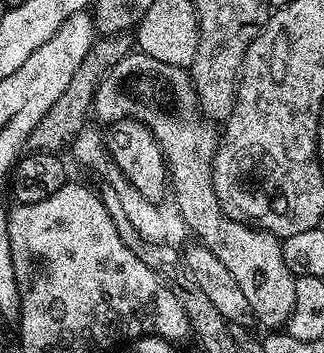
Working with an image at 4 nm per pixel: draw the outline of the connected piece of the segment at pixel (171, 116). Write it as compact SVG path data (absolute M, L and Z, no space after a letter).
M130 53L123 57L117 64L115 64L110 70L103 76L100 85L97 87L91 104L92 114L97 114L102 119L105 125L110 123L116 123L118 119L135 119L139 123L145 124L149 131L155 137L158 147L161 148L161 153L164 156L165 165L168 171L167 175L167 187L171 192L171 199L173 195L173 203L177 206L177 211L181 214L181 219L194 231L196 238L206 247L211 249L211 253L215 253L215 257L219 257L219 261L223 261L223 266L227 268L227 273L231 273L231 277L235 277L236 284L239 285L239 289L243 293L243 297L247 297L247 305L251 305L251 313L253 319L256 322L261 322L263 326L269 327L265 329L281 329L288 324L291 317L291 309L295 305L295 281L297 276L291 273L291 270L287 269L287 265L284 264L283 253L281 252L282 240L276 235L271 235L267 231L260 229L254 229L252 226L246 225L244 222L230 219L221 209L221 203L217 200L217 194L213 189L213 157L217 152L217 145L219 142L219 127L212 119L205 118L201 113L201 108L197 105L197 94L193 88L193 76L186 68L176 67L175 65L163 65L163 61L155 61L155 57L150 55L143 55L140 53Z

